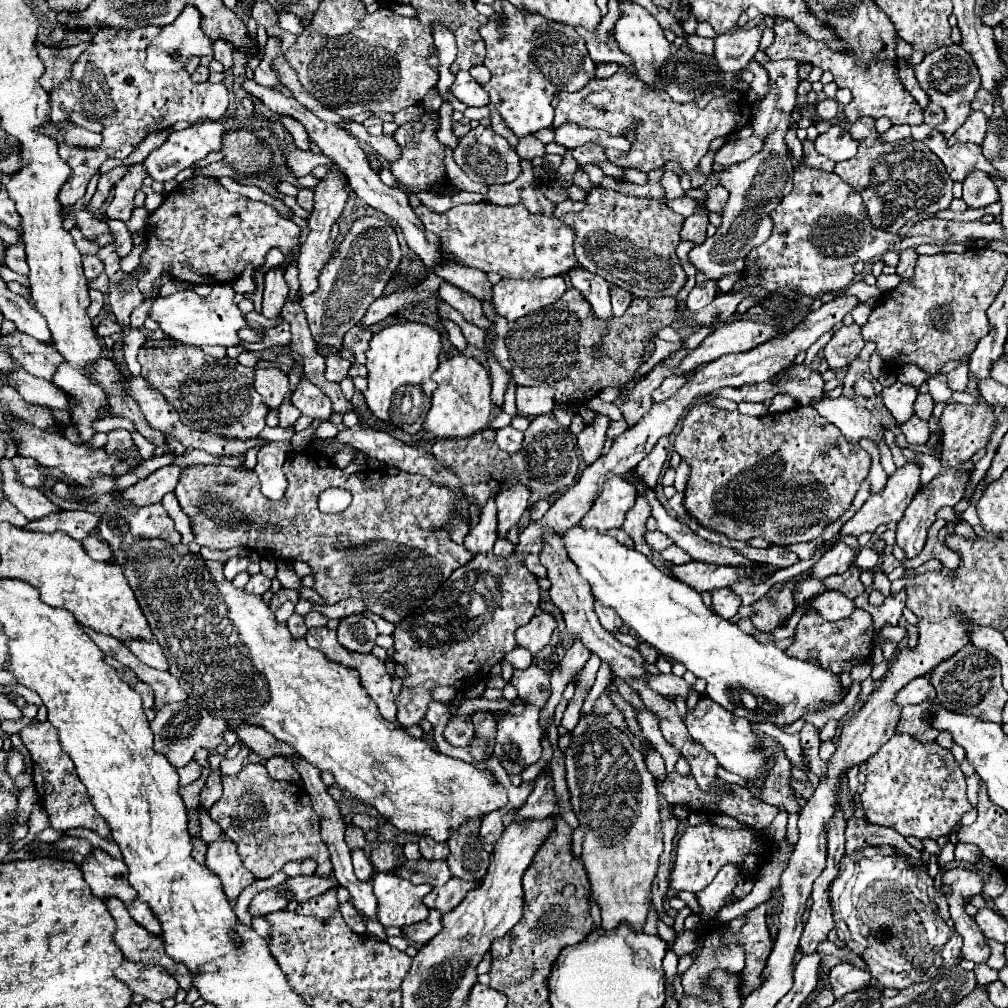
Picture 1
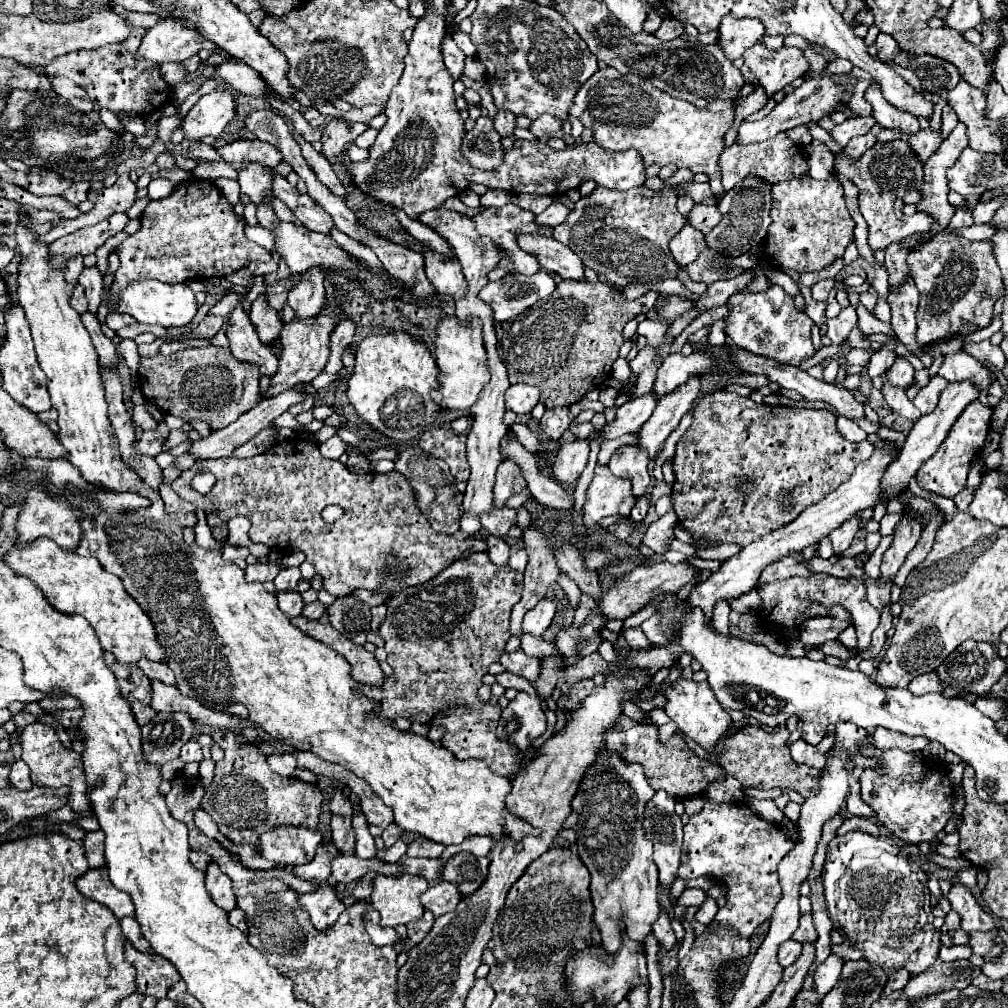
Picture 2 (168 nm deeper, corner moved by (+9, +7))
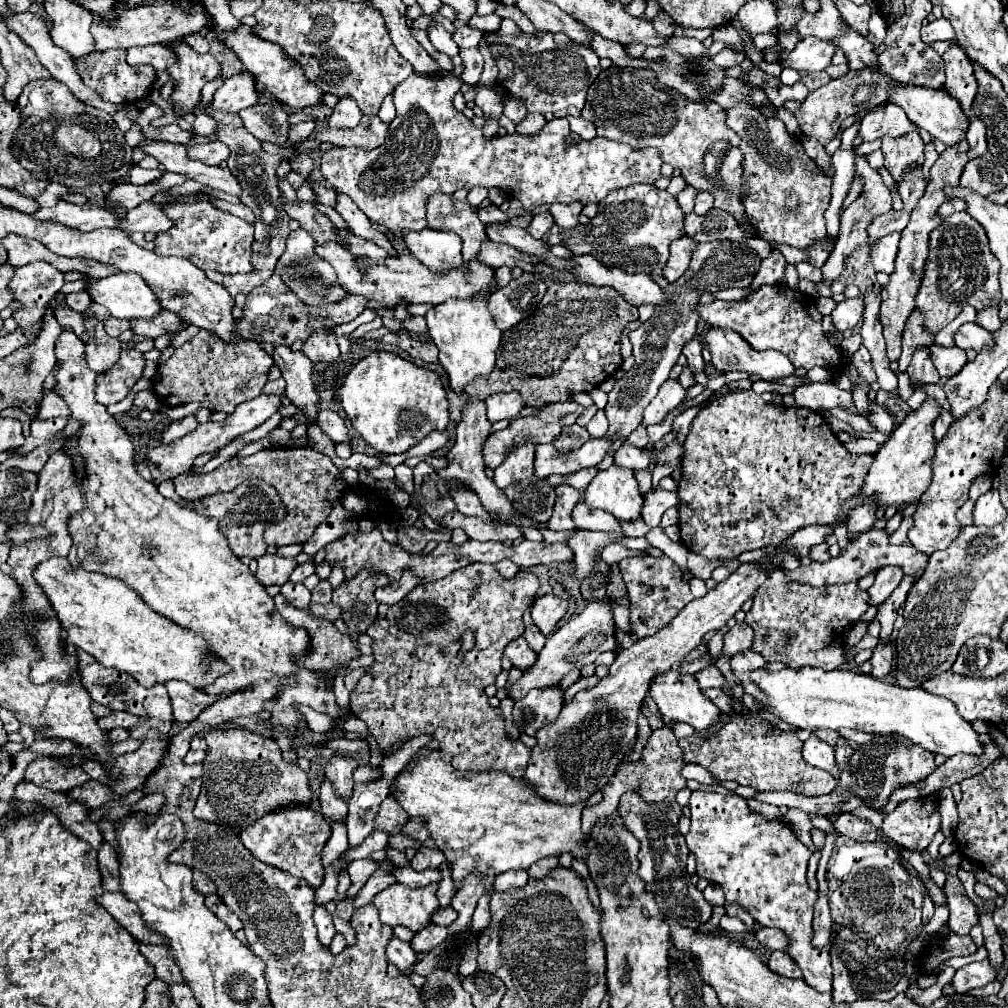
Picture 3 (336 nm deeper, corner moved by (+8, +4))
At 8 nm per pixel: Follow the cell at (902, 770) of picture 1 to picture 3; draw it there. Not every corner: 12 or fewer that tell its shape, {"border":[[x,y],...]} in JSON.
{"border":[[901,802],[885,814],[885,836],[923,852],[941,826],[937,802]]}

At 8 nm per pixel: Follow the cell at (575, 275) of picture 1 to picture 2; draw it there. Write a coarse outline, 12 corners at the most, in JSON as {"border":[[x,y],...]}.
{"border":[[518,237],[548,273],[584,281],[582,259],[548,237]]}

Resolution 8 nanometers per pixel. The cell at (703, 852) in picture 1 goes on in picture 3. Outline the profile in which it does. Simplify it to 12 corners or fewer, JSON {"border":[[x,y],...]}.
{"border":[[695,790],[687,848],[761,926],[785,932],[803,980],[815,948],[809,848],[745,798]]}

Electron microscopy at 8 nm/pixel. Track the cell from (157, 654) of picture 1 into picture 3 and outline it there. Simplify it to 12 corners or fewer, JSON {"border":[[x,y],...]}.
{"border":[[179,680],[165,686],[173,720],[193,722],[221,698],[193,692]]}

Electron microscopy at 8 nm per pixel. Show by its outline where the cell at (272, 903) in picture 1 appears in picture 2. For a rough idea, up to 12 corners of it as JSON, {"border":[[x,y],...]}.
{"border":[[322,845],[308,865],[292,867],[292,875],[304,881],[330,877],[328,861],[338,855],[336,847]]}

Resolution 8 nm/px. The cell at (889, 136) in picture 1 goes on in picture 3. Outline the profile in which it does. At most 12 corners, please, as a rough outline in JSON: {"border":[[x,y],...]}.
{"border":[[865,156],[857,174],[865,188],[841,212],[841,232],[823,278],[833,282],[845,258],[867,242],[867,226],[891,210],[891,192]]}

